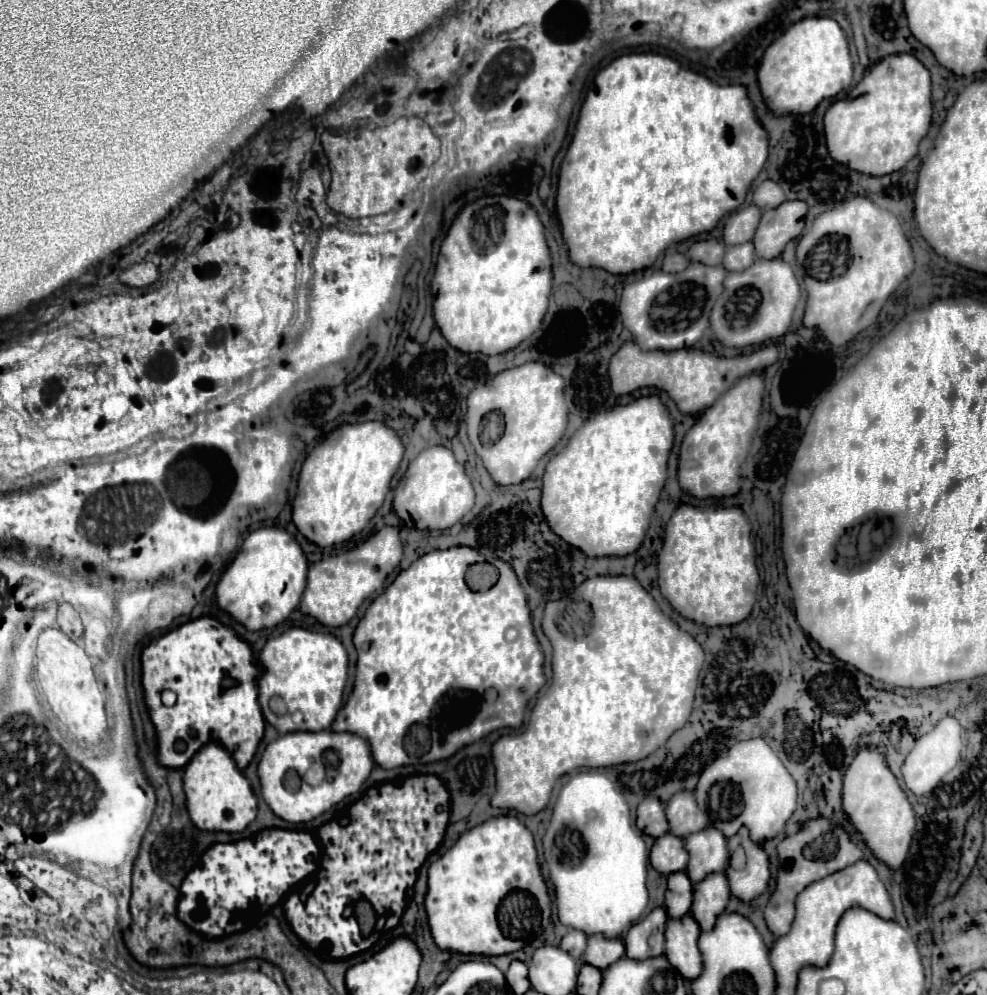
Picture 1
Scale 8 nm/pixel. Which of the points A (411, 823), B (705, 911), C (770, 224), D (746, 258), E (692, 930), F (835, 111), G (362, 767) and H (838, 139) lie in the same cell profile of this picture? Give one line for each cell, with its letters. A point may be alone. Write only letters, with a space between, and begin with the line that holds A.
A
B
C
D
E
F H
G

